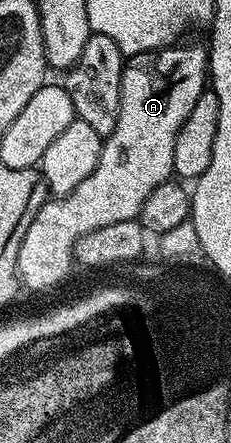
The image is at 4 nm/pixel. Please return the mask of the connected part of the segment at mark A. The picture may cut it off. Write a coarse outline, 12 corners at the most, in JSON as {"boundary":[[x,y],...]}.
{"boundary":[[188,43],[125,66],[94,173],[34,213],[16,273],[32,291],[76,243],[139,220],[210,79]]}

